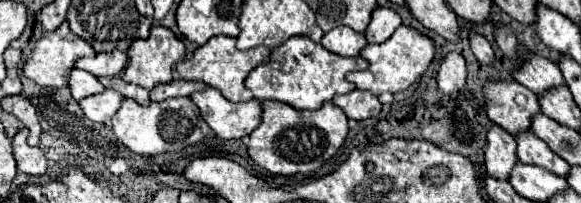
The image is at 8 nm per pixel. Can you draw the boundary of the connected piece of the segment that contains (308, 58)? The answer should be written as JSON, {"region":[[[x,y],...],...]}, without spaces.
{"region":[[[291,36],[287,42],[271,50],[267,62],[249,72],[245,78],[245,88],[249,88],[257,100],[277,100],[297,110],[315,110],[323,102],[329,102],[335,94],[347,94],[355,90],[355,86],[345,80],[345,74],[359,70],[358,60],[323,50],[321,44],[315,44],[305,36]]]}

